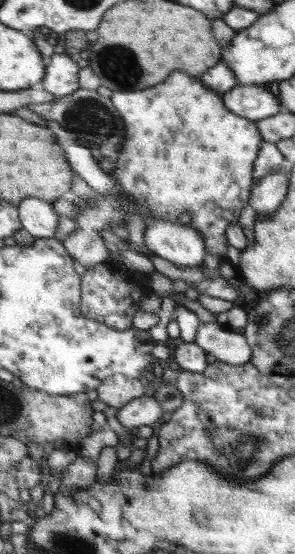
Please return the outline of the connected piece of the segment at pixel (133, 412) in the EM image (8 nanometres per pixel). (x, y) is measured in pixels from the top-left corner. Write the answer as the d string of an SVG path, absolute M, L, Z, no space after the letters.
M149 391L143 397L121 406L116 412L116 417L123 426L132 429L137 426L152 427L157 420L163 419L165 414L159 401Z

